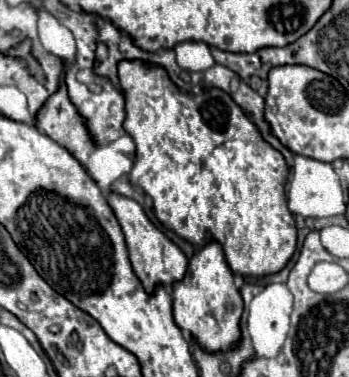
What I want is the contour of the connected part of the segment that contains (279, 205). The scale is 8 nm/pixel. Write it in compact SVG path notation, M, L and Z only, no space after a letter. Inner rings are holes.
M120 60L118 62L118 78L120 78L120 88L126 100L126 118L124 118L124 130L132 136L134 144L136 144L136 160L134 160L134 168L130 172L130 182L134 186L140 186L146 194L152 196L154 200L154 212L156 218L168 226L170 230L174 230L180 238L192 242L194 246L204 246L212 240L216 240L226 256L228 266L232 268L232 272L242 274L242 276L266 276L266 274L274 274L278 270L282 270L286 266L286 262L292 258L294 250L296 250L296 226L294 226L294 216L288 210L286 204L286 180L288 180L288 164L284 160L284 156L272 148L260 134L260 130L256 128L256 124L244 114L244 110L230 98L230 94L226 94L220 88L206 88L200 94L182 94L178 90L178 86L170 80L170 76L166 74L166 70L162 66L156 64L148 64L142 60Z

